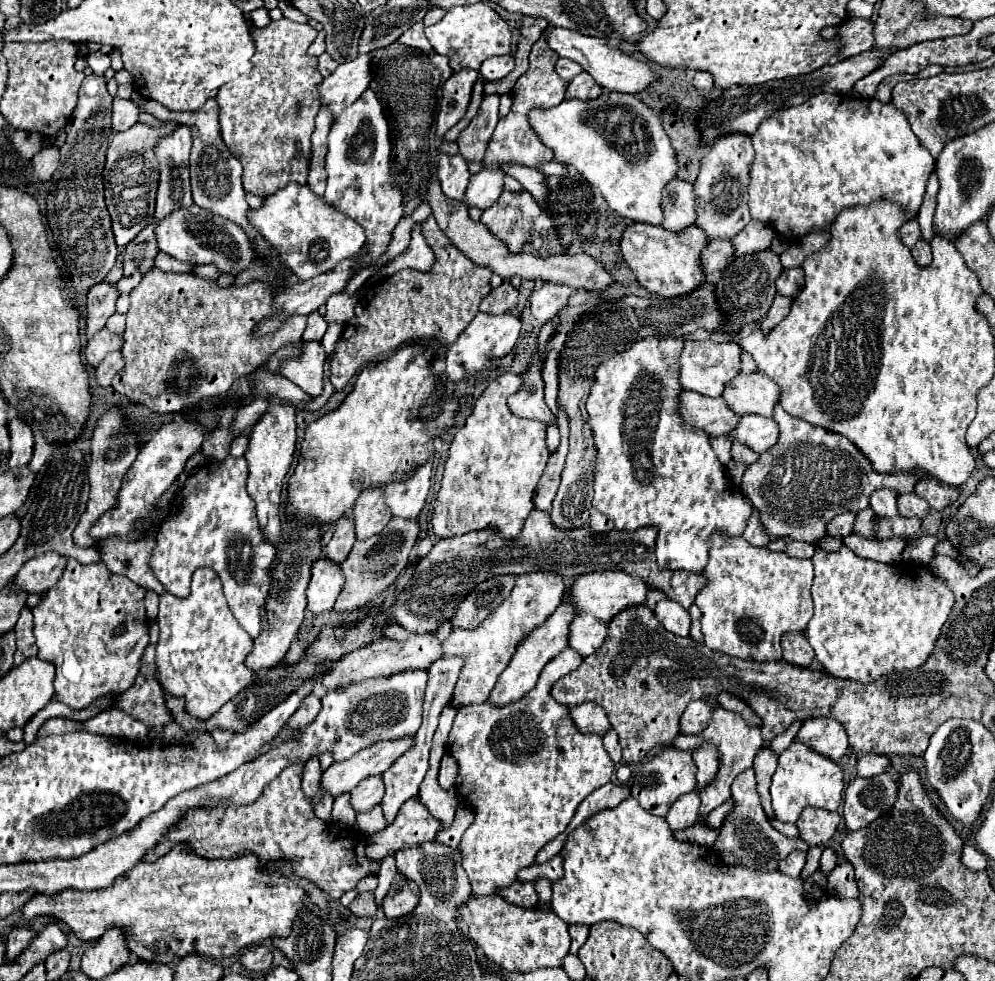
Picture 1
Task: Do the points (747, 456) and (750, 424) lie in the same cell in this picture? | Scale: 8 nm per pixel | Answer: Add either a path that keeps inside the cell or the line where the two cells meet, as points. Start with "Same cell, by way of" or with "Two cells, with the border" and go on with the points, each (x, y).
Two cells, with the border (733, 441), (742, 441), (744, 444), (746, 444), (746, 446), (749, 446), (751, 449), (753, 449), (754, 452), (757, 452), (759, 454)

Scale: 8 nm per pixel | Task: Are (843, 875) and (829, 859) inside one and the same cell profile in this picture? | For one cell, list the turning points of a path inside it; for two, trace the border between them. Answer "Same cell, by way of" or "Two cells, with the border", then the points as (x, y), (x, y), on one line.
Two cells, with the border (827, 879), (829, 878), (831, 871), (833, 871), (833, 869), (835, 869), (835, 867), (838, 864)

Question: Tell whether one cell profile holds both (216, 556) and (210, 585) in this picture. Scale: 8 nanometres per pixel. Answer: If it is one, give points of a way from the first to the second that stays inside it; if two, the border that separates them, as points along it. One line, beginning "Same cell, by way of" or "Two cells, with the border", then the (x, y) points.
Two cells, with the border (164, 589), (175, 597), (187, 598), (191, 592), (193, 573), (200, 568), (213, 569), (221, 580), (223, 593), (233, 617), (254, 640)

